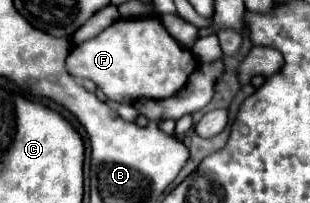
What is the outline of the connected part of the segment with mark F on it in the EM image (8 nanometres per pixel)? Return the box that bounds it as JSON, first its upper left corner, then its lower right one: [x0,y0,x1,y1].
[66,16,196,102]

